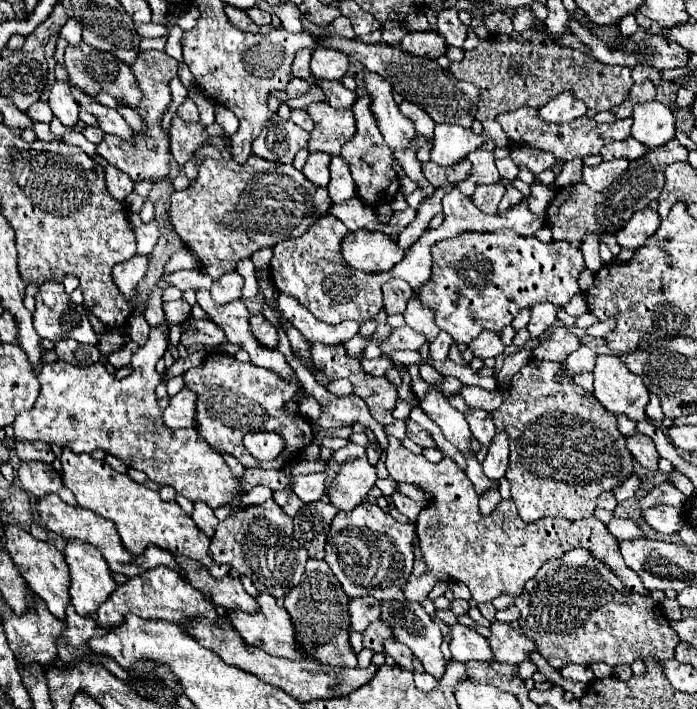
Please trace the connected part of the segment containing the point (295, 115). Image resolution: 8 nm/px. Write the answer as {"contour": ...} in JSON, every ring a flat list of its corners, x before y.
{"contour":[[292,108,292,114,290,118,298,124,298,126,304,126,306,132,312,132,312,118,306,110,298,110,298,108]]}

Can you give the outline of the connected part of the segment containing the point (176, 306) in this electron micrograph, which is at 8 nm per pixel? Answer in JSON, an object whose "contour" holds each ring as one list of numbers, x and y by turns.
{"contour":[[178,298,174,302,166,302,164,304,164,312,170,324,182,324,186,320,186,316,190,314,190,304,186,304,184,298]]}

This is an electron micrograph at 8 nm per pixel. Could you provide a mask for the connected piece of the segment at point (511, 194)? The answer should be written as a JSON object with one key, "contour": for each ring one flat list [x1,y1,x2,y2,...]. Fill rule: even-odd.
{"contour":[[508,186,506,188,506,194,504,194,504,198,502,198,502,202,500,202,500,206,498,206,498,214,506,214,512,206,516,206,516,204,520,204,522,202,522,194,516,190,516,188,512,188,512,186]]}

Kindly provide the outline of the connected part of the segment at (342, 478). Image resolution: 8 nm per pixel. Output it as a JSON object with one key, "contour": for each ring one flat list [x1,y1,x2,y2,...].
{"contour":[[366,456,344,462,338,476,334,478,328,496,338,510,350,512,376,484,376,468,368,462]]}

